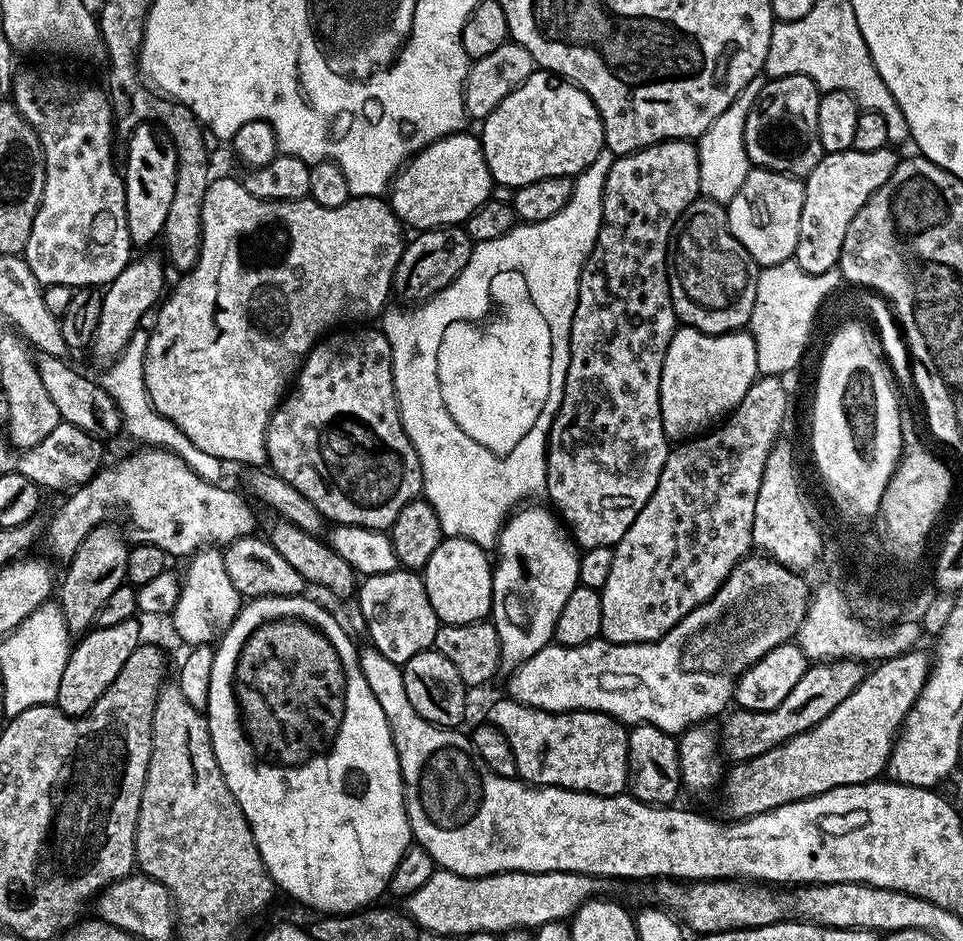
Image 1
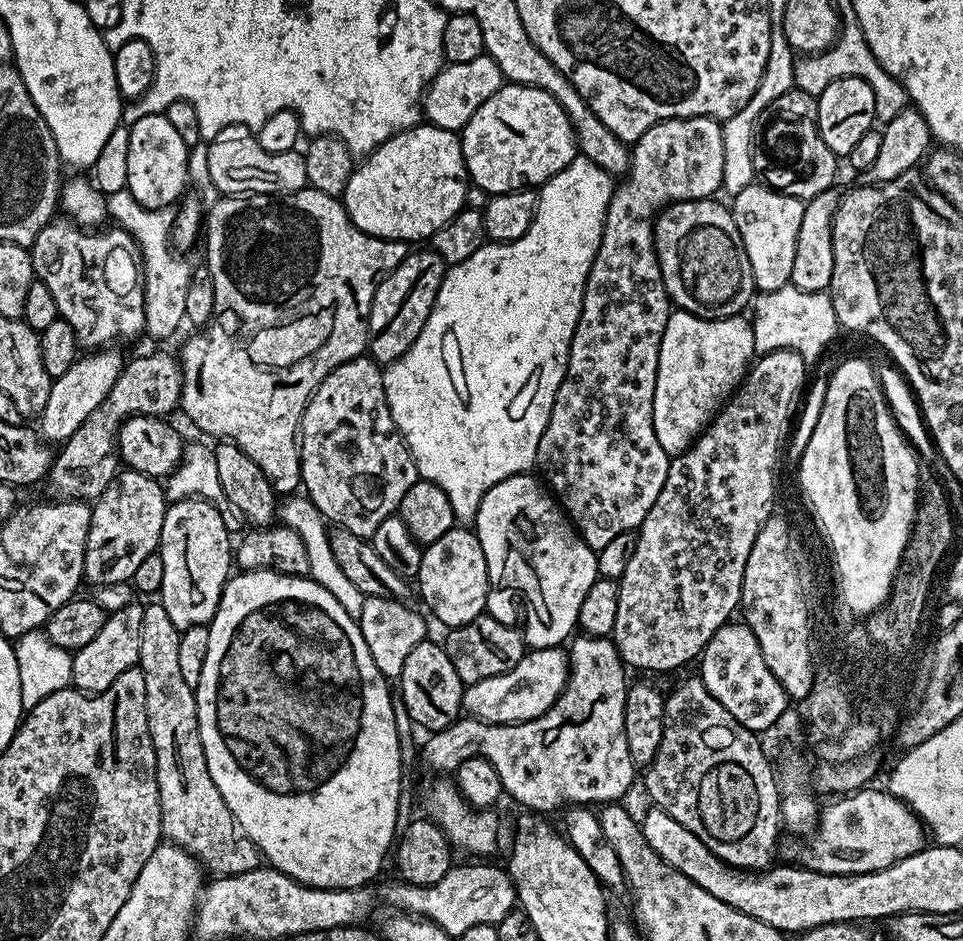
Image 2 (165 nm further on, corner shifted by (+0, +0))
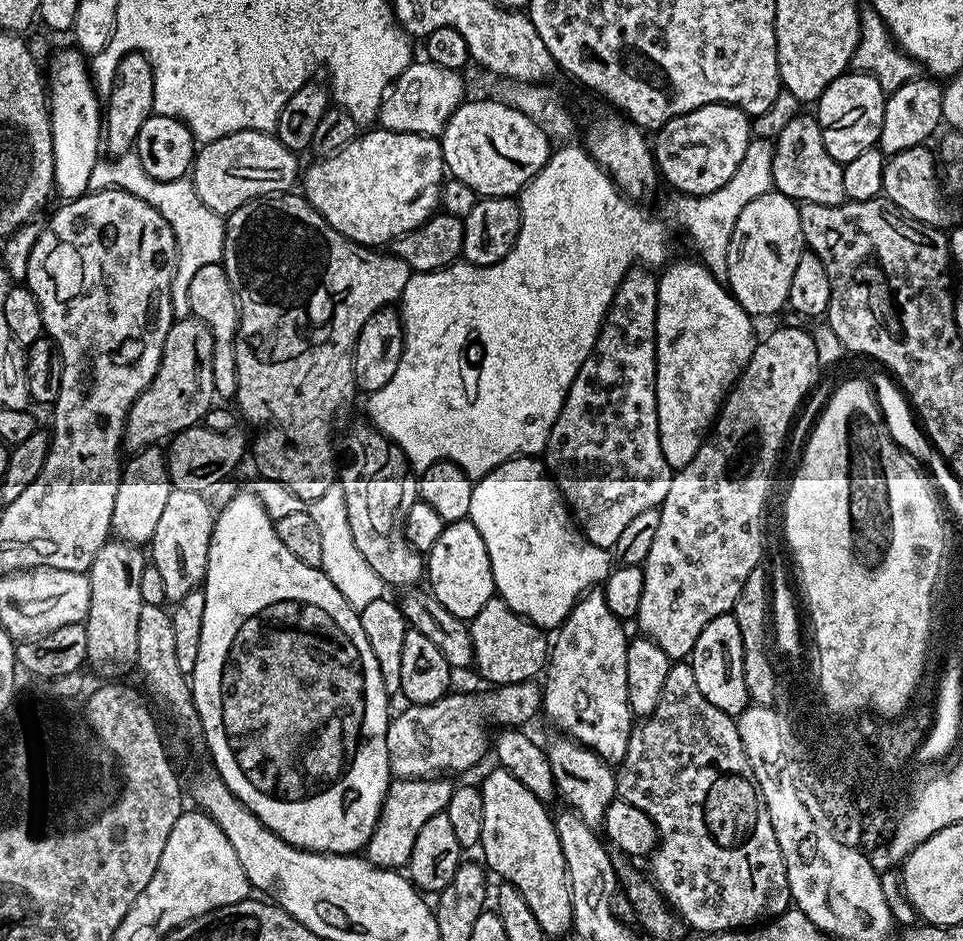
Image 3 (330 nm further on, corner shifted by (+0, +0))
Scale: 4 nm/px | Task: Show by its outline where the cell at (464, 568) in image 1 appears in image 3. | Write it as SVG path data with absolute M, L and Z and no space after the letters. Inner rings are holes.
M471 520L445 524L442 534L438 534L438 542L434 542L434 546L426 553L426 560L428 560L428 564L426 563L427 587L436 600L442 602L442 606L446 606L446 610L450 610L450 614L454 614L458 619L465 622L472 621L478 614L478 610L482 610L482 606L486 606L486 602L493 599L496 583L490 566L490 554L486 550L486 542L482 542L482 534L478 534Z

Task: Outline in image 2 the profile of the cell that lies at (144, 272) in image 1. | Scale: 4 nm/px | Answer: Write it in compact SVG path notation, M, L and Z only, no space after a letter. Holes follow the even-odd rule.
M108 346L103 350L93 351L91 354L81 355L66 370L66 374L55 377L50 386L50 398L46 398L46 410L38 418L38 432L45 441L63 442L70 438L90 414L97 410L98 406L109 394L115 380L124 369L125 357L120 357L115 352L115 347Z

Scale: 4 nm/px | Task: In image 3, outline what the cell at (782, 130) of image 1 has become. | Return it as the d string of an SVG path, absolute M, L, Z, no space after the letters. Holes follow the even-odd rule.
M815 115L796 116L788 120L774 137L772 162L772 188L800 204L834 206L845 203L842 190L844 169L830 154L822 142L822 130Z

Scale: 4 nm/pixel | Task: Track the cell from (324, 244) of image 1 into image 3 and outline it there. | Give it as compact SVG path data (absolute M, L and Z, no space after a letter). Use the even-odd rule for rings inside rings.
M292 195L262 196L259 200L248 200L242 206L238 206L238 210L227 213L224 221L222 272L227 276L239 304L239 328L235 338L238 390L234 404L243 419L245 416L252 424L269 424L268 432L262 433L257 438L253 448L251 445L251 455L252 452L256 455L256 468L263 479L273 480L286 486L288 491L307 502L329 495L338 480L338 456L336 460L335 454L332 453L332 419L339 414L343 404L351 402L352 392L357 391L356 382L352 378L352 352L356 349L358 334L378 309L395 305L399 301L406 290L406 282L410 282L413 270L391 251L377 250L372 246L364 247L347 240L341 232L329 226L323 214L314 210L314 206L309 204L303 195Z

